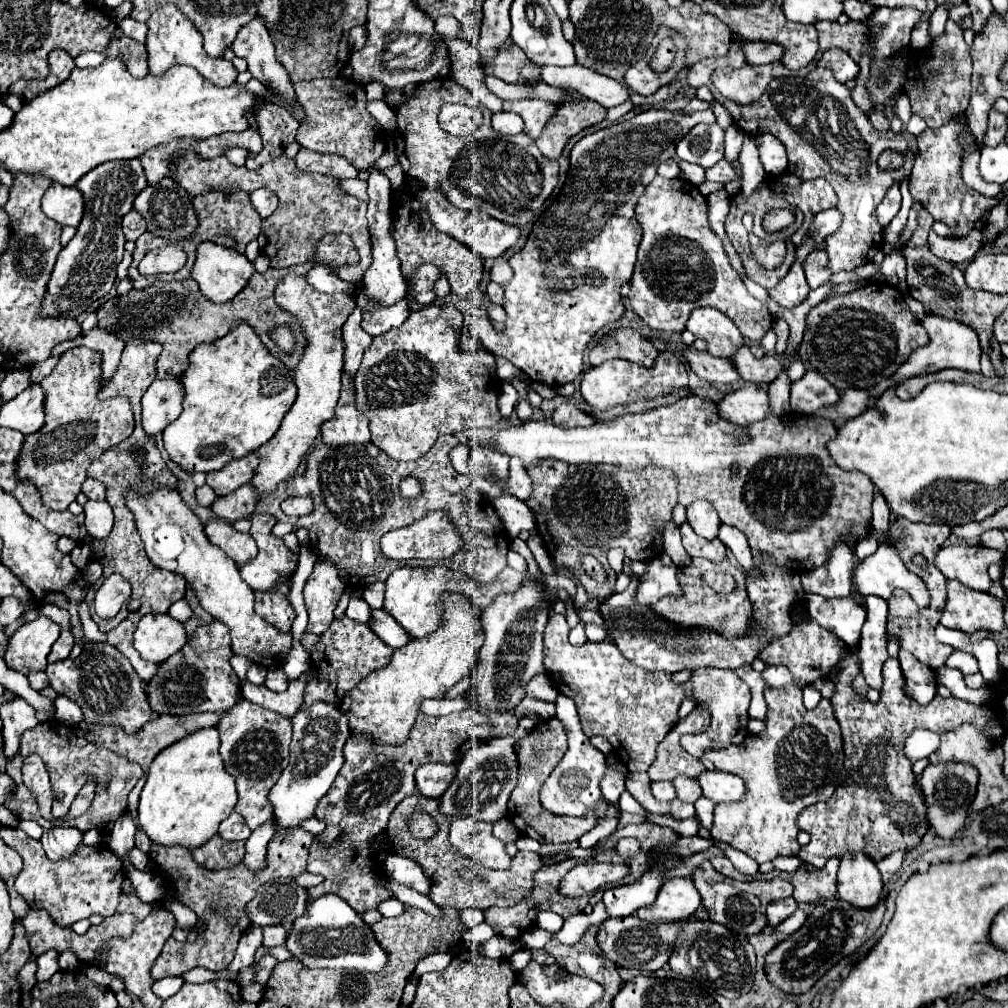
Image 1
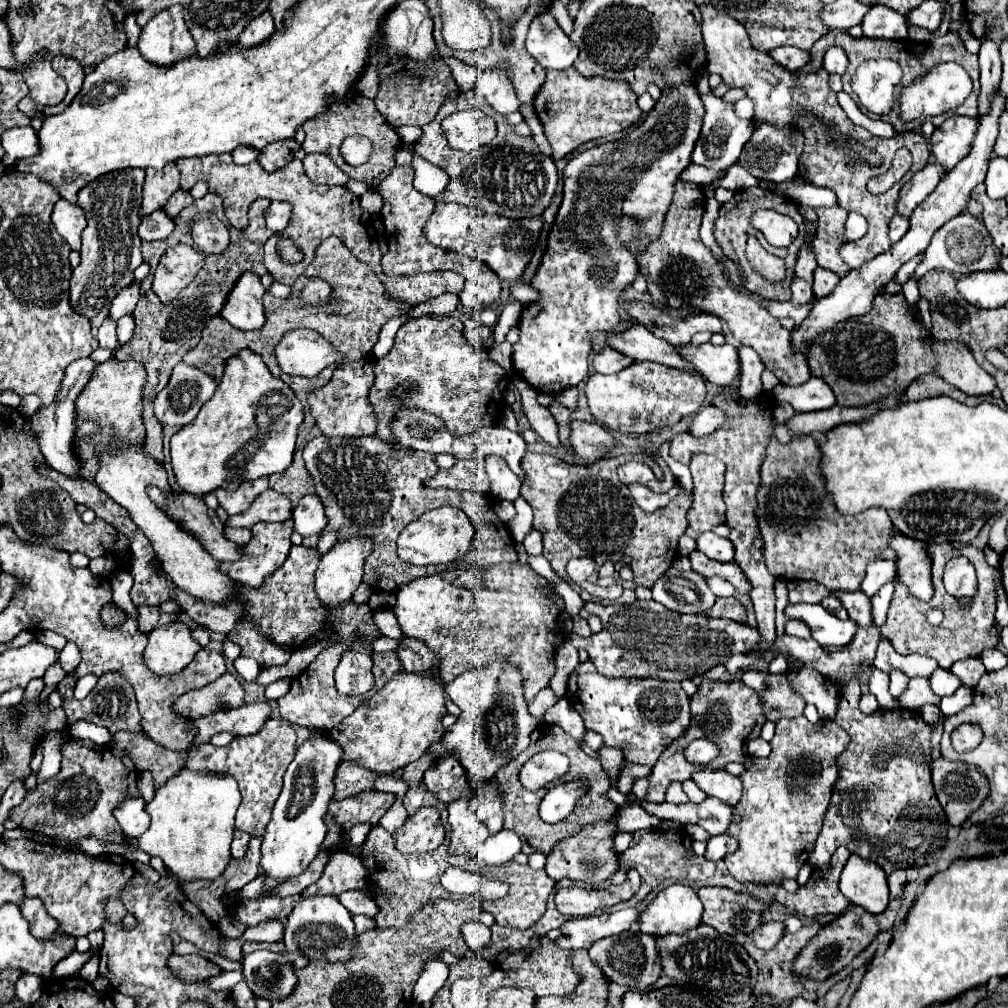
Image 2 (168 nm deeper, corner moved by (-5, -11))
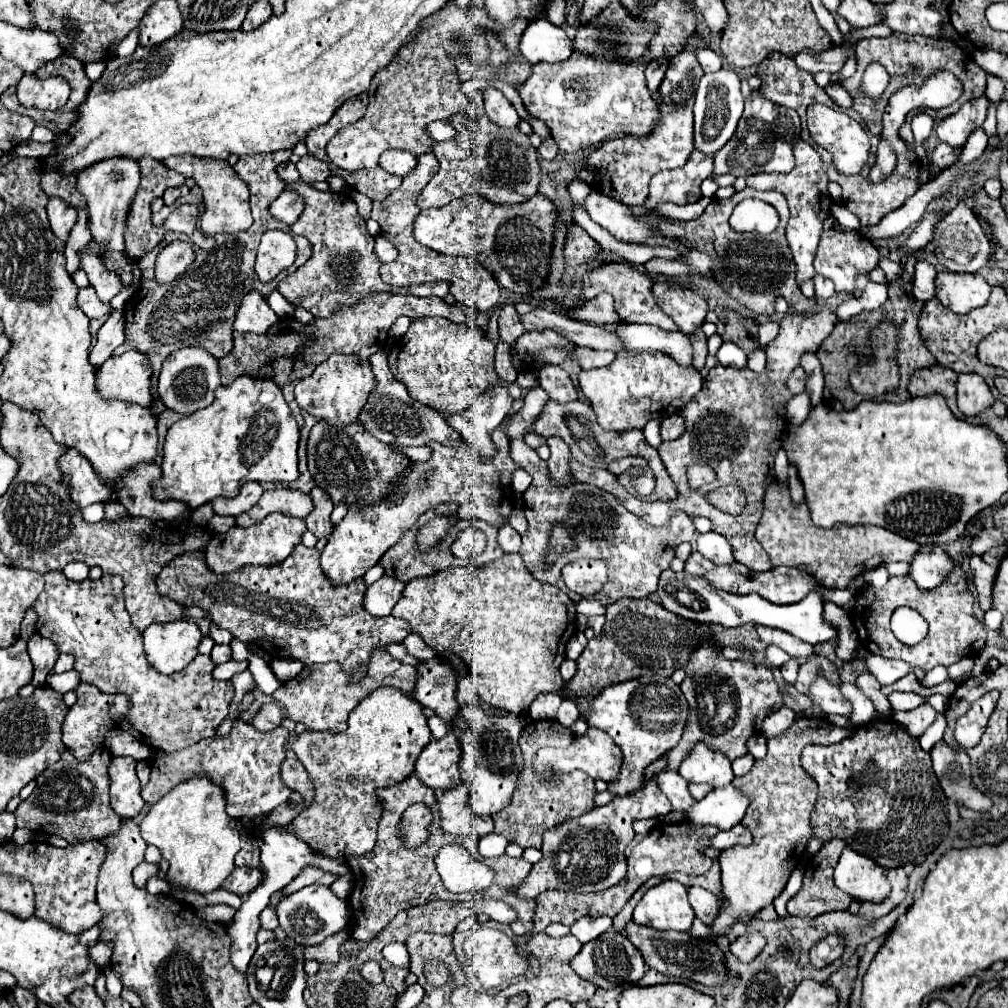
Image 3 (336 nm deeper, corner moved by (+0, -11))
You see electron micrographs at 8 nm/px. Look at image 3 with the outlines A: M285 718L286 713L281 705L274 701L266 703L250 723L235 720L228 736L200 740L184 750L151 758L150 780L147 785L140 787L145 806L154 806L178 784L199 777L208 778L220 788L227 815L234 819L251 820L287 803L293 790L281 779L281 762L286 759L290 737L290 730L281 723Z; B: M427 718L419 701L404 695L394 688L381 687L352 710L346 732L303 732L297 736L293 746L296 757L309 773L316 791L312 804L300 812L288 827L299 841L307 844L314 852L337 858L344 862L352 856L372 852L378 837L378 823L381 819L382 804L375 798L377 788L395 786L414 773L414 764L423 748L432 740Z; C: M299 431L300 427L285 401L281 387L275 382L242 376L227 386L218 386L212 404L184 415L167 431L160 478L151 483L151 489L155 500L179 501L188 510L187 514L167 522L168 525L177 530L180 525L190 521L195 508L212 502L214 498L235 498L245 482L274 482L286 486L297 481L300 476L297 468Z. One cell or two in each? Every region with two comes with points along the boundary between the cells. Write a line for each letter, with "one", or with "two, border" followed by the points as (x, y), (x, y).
A: two, border (251, 722), (257, 729), (263, 731), (268, 731), (281, 725)
B: one
C: one

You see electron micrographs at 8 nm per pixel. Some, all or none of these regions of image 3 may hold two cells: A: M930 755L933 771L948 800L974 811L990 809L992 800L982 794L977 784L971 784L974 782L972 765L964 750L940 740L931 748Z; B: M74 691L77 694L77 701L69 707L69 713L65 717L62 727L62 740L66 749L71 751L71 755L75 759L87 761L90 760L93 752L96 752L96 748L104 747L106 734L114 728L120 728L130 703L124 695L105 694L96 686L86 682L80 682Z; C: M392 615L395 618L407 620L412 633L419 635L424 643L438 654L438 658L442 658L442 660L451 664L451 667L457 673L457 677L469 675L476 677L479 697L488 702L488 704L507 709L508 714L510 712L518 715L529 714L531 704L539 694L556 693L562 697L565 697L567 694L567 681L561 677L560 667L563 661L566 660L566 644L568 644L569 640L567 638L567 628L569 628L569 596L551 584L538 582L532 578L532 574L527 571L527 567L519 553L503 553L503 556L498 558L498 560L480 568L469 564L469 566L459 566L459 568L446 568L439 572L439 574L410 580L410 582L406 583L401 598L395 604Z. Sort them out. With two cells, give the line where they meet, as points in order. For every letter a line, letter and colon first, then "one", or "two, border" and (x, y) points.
A: one
B: one
C: one

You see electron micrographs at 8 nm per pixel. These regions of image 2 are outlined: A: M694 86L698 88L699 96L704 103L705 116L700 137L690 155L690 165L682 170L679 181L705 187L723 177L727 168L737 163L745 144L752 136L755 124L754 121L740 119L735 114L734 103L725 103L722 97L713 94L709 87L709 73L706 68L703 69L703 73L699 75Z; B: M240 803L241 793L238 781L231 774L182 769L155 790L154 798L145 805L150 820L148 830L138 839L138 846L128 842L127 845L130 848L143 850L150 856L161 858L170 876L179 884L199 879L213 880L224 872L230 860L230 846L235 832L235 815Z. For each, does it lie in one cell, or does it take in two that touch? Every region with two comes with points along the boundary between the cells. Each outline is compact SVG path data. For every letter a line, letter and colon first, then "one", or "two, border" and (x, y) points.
A: two, border (690, 163), (707, 167), (724, 171)
B: one

